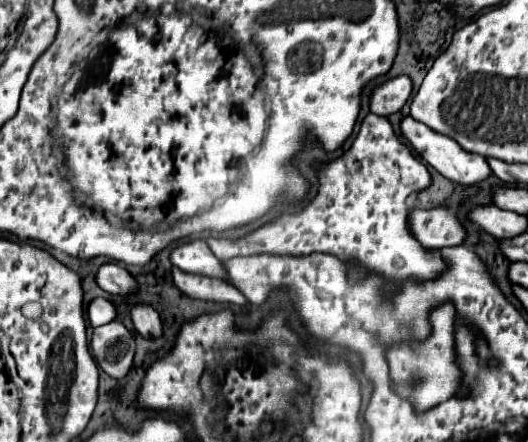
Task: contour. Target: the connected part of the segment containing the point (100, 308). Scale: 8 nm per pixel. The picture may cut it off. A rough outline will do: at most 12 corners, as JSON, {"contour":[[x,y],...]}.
{"contour":[[98,297],[88,307],[92,327],[116,319],[110,299]]}

